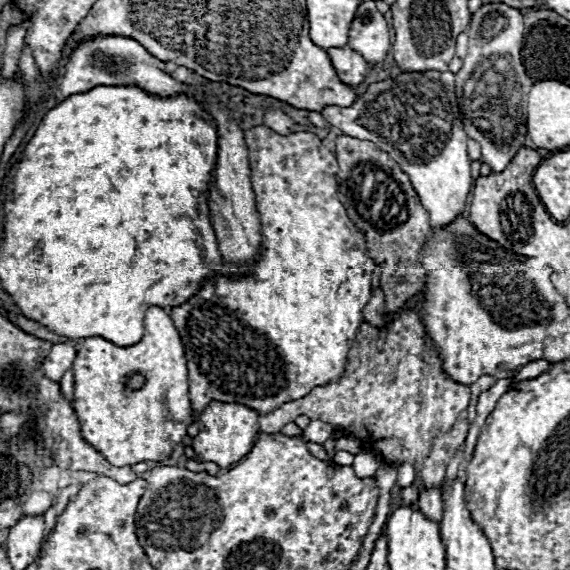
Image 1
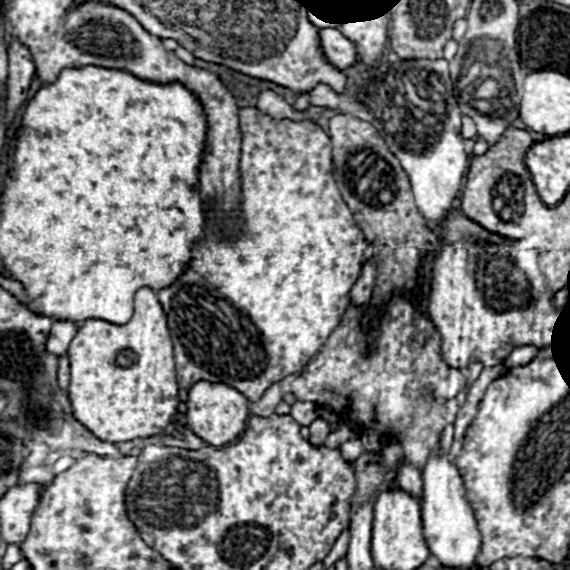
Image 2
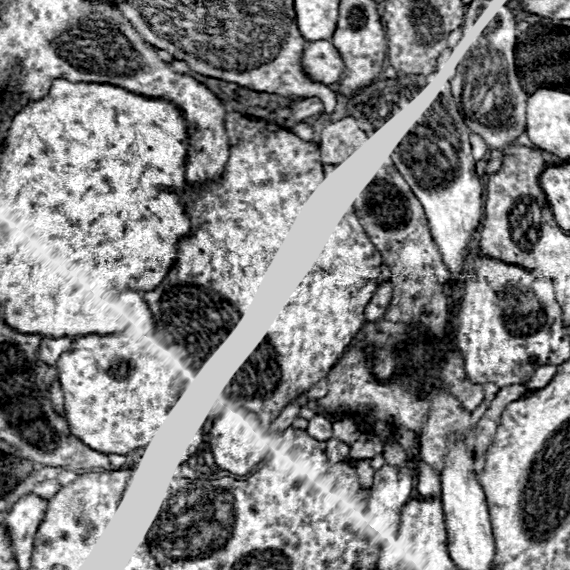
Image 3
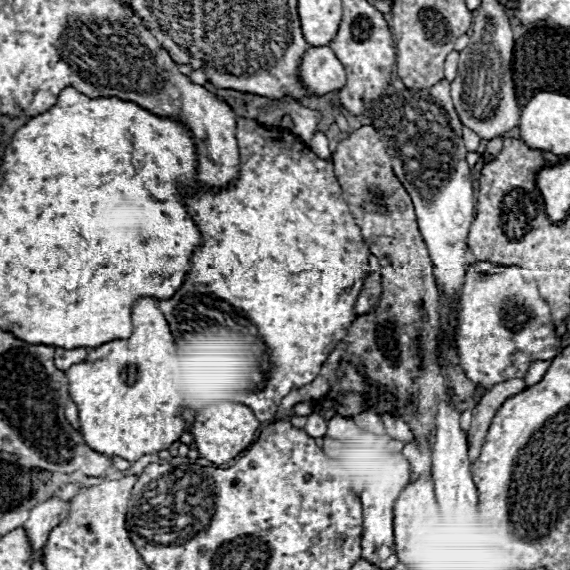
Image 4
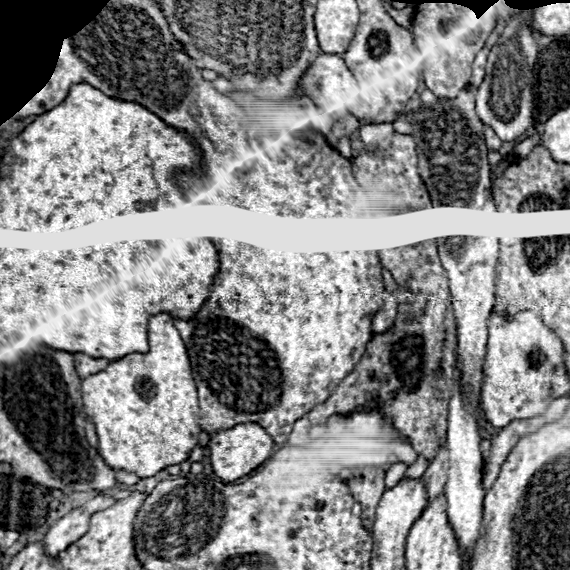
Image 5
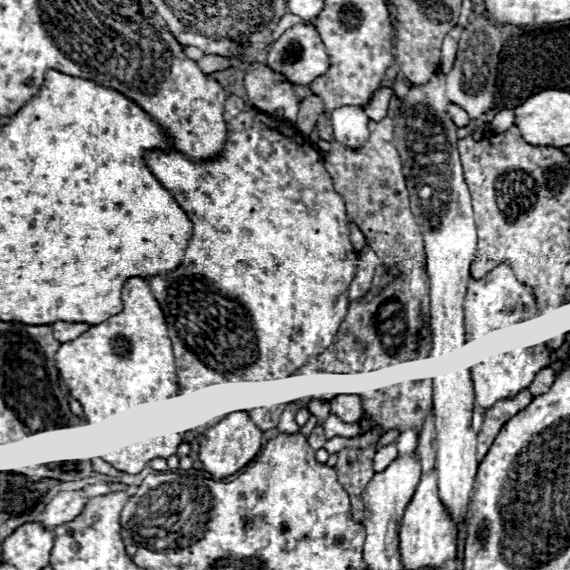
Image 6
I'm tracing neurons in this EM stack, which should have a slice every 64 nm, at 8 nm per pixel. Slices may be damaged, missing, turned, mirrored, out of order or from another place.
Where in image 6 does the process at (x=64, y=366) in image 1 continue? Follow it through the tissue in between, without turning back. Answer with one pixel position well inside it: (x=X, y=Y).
(x=65, y=331)

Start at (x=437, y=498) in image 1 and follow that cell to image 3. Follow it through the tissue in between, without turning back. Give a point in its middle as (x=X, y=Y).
(x=429, y=485)

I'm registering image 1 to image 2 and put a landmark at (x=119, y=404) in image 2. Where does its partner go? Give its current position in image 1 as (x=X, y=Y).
(x=127, y=425)

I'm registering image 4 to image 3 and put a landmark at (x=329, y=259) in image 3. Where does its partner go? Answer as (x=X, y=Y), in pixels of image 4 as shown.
(x=319, y=252)

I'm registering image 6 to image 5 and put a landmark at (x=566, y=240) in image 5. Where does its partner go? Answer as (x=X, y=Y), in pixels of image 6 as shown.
(x=539, y=194)

